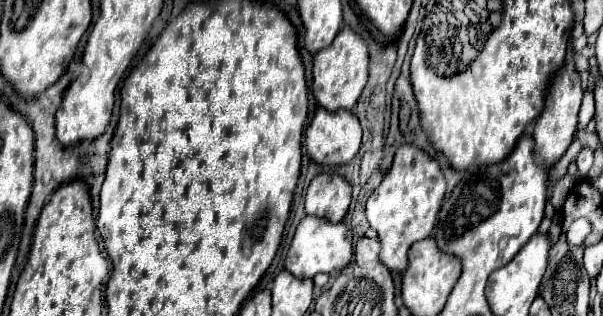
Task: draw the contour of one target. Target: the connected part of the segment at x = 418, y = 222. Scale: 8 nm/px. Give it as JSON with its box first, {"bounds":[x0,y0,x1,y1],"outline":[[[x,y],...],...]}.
{"bounds":[366,145,446,271],"outline":[[[400,145],[400,149],[396,151],[392,167],[388,169],[380,187],[368,197],[368,203],[366,203],[366,219],[368,219],[370,227],[378,233],[378,241],[382,245],[380,261],[388,269],[394,269],[394,271],[404,271],[406,269],[406,265],[408,265],[406,253],[408,253],[410,245],[416,243],[416,241],[426,239],[434,229],[444,193],[446,193],[446,181],[444,181],[444,175],[442,175],[442,169],[440,169],[438,161],[416,145]]]}

